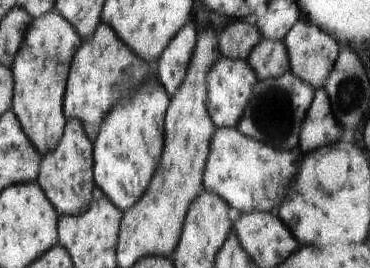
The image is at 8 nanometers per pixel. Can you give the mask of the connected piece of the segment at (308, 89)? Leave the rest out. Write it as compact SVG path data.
M292 71L284 76L257 81L252 88L246 110L240 116L238 132L270 145L277 150L292 150L299 147L299 136L306 113L314 100L315 89L300 80Z

